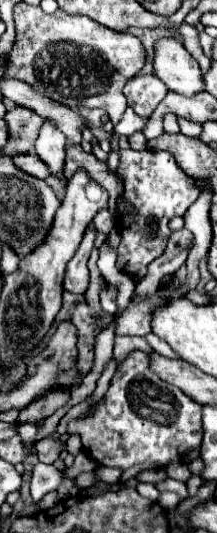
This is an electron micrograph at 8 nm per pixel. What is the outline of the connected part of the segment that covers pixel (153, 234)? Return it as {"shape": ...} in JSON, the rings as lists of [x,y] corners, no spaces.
{"shape":[[[122,150],[118,174],[124,176],[124,200],[132,204],[134,212],[116,216],[116,226],[122,236],[116,266],[138,284],[148,272],[148,264],[156,260],[168,244],[172,234],[168,222],[174,216],[184,216],[184,212],[196,202],[200,190],[196,190],[196,182],[176,166],[172,154],[162,150]]]}

